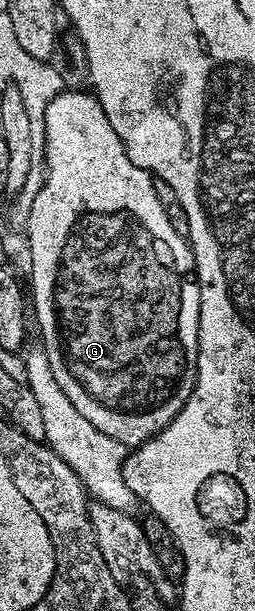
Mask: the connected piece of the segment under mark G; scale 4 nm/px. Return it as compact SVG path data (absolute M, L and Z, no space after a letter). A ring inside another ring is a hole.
M65 88L60 94L54 96L47 104L43 115L43 135L45 134L45 170L49 175L44 175L39 192L33 197L33 203L27 215L29 221L29 232L27 231L27 239L31 250L31 272L27 275L27 284L33 288L31 290L31 312L37 316L37 324L41 328L40 341L43 343L47 352L47 360L51 360L51 372L55 372L55 380L59 380L59 388L63 388L63 392L67 392L67 400L71 400L71 404L75 404L75 408L79 408L79 413L87 416L87 420L91 420L91 424L95 424L95 428L99 428L99 432L107 432L107 436L111 436L111 440L119 440L127 448L136 448L145 443L149 438L154 438L160 430L167 428L167 424L171 424L171 420L175 420L175 416L183 408L183 404L187 404L187 400L193 391L193 385L197 382L197 341L199 340L199 284L197 283L197 271L193 264L193 250L187 245L186 239L179 232L175 232L175 228L171 228L171 220L167 220L167 212L163 208L163 204L159 204L159 196L155 196L155 188L153 187L154 179L149 171L139 168L127 156L125 145L119 140L119 136L115 132L115 128L111 128L111 120L107 120L107 116L103 112L103 108L99 104L97 95L85 90L70 90ZM181 318L181 342L177 339L177 321Z

